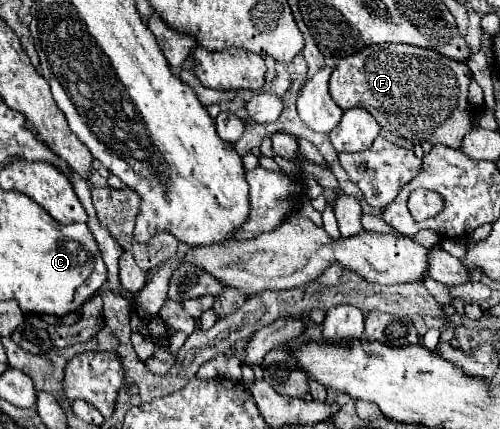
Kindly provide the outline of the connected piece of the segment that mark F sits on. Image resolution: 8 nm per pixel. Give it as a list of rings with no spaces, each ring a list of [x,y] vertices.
[[[379,44],[363,48],[361,52],[343,58],[337,68],[331,74],[329,80],[329,94],[335,100],[337,106],[343,110],[347,108],[365,108],[381,128],[389,130],[395,136],[407,138],[409,142],[429,142],[429,144],[445,144],[449,148],[461,148],[463,136],[473,128],[469,120],[469,80],[471,70],[467,64],[449,60],[447,56],[441,56],[427,48],[417,46],[405,46],[405,44]]]

